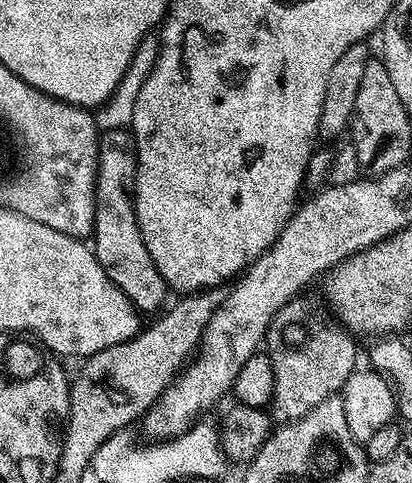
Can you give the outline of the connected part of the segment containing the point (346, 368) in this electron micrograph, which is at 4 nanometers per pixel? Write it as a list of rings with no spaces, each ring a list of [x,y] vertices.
[[[303,297],[292,298],[274,314],[265,339],[265,353],[273,368],[273,392],[269,403],[269,413],[279,424],[301,420],[301,416],[313,412],[317,404],[321,404],[327,398],[336,397],[349,380],[349,376],[357,370],[357,365],[355,366],[356,339],[351,331],[328,313],[324,303],[318,297],[317,299]]]

